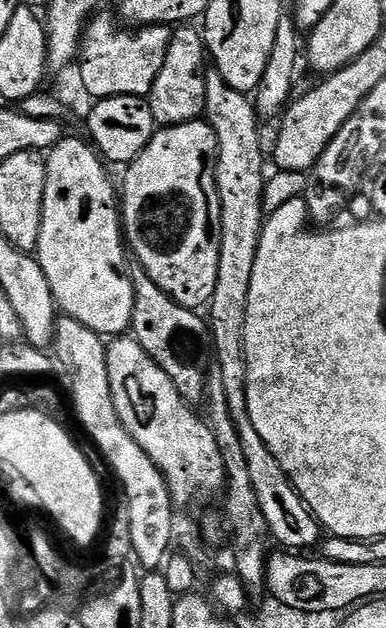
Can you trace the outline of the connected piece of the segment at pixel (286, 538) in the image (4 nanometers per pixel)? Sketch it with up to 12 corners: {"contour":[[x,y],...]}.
{"contour":[[206,71],[219,145],[209,342],[249,481],[291,552],[321,527],[253,428],[245,312],[263,235],[254,101]]}

